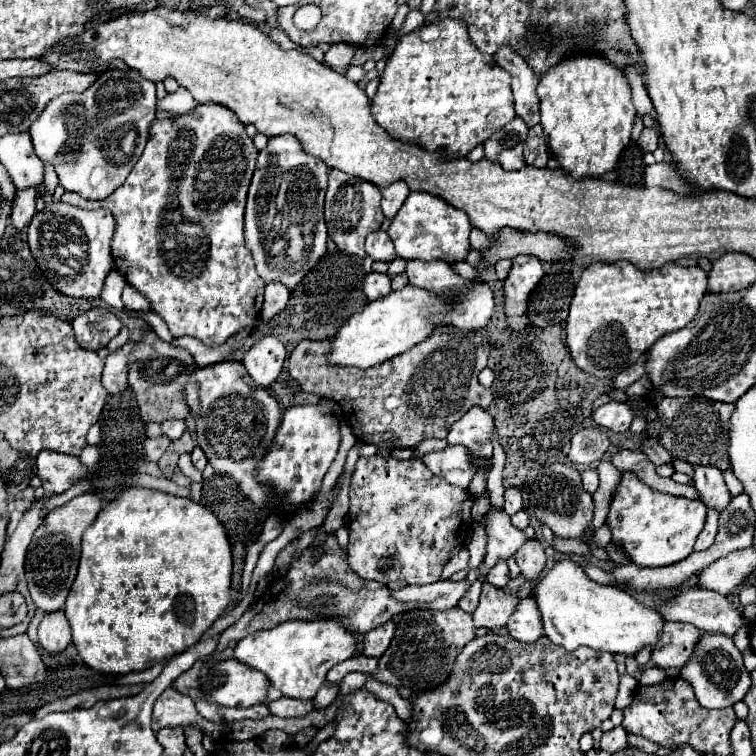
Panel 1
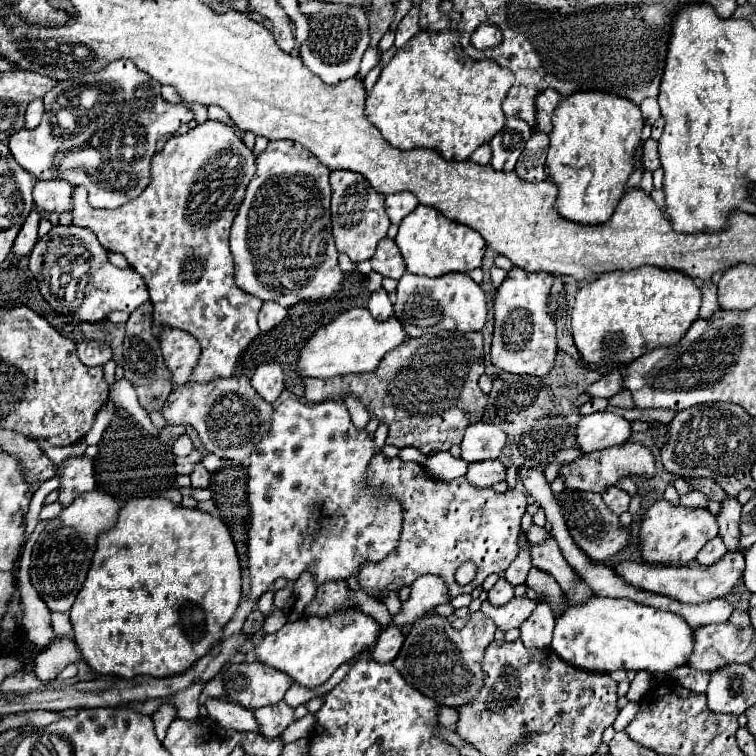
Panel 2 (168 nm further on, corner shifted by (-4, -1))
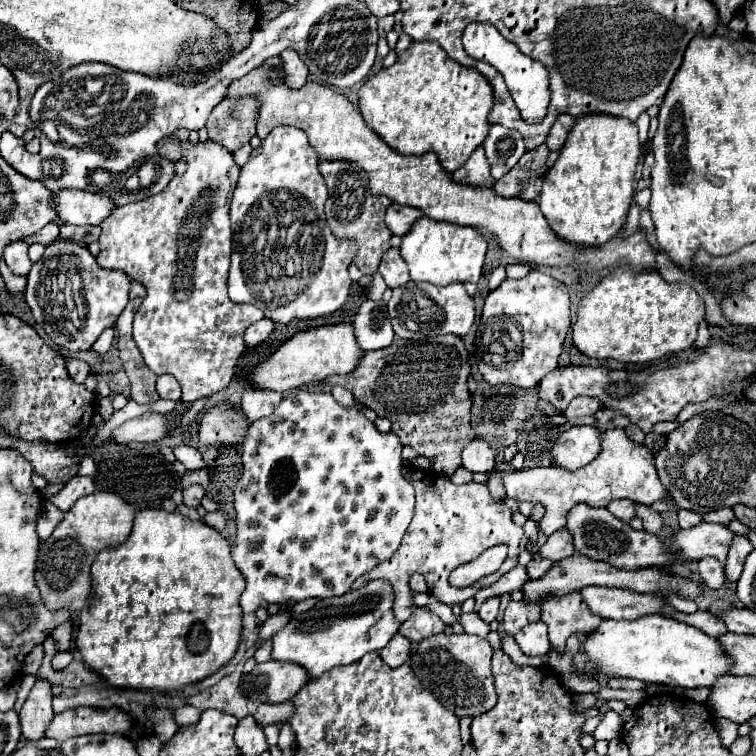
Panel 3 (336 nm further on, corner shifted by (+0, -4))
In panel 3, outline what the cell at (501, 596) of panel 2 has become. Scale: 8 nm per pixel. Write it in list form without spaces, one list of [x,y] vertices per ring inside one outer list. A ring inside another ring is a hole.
[[[493,596],[493,598],[489,598],[487,602],[483,602],[483,606],[479,608],[479,618],[483,620],[483,622],[487,622],[487,624],[491,624],[495,618],[497,618],[497,614],[499,614],[499,602],[501,602],[501,598],[499,596]]]

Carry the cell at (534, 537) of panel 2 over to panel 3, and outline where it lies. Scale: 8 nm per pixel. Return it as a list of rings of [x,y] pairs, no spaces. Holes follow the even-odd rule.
[[[561,528],[561,532],[555,532],[547,538],[547,542],[541,546],[539,554],[549,560],[563,560],[567,556],[573,556],[575,546],[573,546],[573,536],[569,528]]]

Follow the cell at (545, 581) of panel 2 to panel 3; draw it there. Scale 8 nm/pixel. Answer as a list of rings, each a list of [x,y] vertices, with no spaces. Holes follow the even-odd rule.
[[[579,592],[547,598],[539,604],[543,608],[541,620],[549,628],[553,648],[565,648],[565,640],[571,634],[583,636],[585,632],[593,632],[593,628],[597,628],[597,624],[603,620],[601,616],[593,616],[593,612],[589,612]]]

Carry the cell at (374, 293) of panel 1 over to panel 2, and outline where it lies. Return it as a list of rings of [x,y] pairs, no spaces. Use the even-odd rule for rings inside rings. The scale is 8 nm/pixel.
[[[385,289],[373,291],[371,297],[369,297],[367,309],[371,311],[371,315],[373,315],[375,319],[379,319],[379,321],[387,319],[387,317],[393,313],[393,305],[391,305],[391,301],[389,301],[389,293],[387,293]]]

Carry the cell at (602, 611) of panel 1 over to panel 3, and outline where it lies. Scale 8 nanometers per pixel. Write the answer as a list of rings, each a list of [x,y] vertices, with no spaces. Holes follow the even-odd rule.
[[[657,614],[655,616],[643,616],[643,618],[633,620],[633,622],[629,622],[629,620],[619,620],[619,622],[617,620],[603,620],[601,626],[585,638],[585,644],[579,644],[577,636],[571,636],[569,642],[567,642],[567,652],[565,654],[551,652],[549,666],[559,670],[559,672],[577,672],[573,668],[573,656],[579,650],[585,650],[585,654],[595,664],[599,664],[601,674],[637,678],[637,680],[651,682],[651,684],[667,684],[667,686],[681,686],[681,688],[713,688],[717,678],[727,676],[731,666],[733,666],[733,660],[727,656],[727,652],[719,644],[719,640],[707,636],[705,632],[701,632],[695,626],[671,620],[667,616],[657,616]]]

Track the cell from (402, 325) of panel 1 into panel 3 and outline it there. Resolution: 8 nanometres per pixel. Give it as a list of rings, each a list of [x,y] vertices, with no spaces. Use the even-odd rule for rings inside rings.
[[[327,324],[299,332],[293,338],[285,340],[271,356],[267,356],[247,374],[247,384],[259,390],[277,390],[285,394],[309,382],[325,380],[333,374],[349,374],[353,372],[361,356],[363,352],[355,342],[351,324]]]

